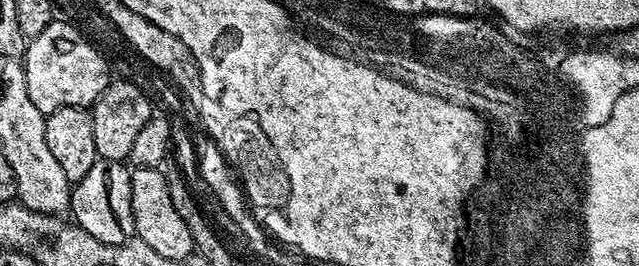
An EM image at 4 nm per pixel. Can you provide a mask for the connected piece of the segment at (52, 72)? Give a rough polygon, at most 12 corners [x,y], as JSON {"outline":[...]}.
{"outline":[[52,19],[21,60],[45,118],[90,109],[113,79],[74,23]]}

